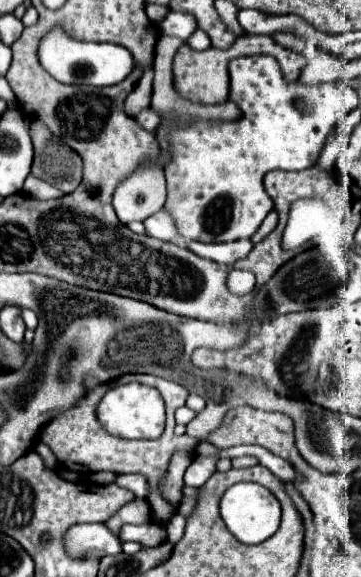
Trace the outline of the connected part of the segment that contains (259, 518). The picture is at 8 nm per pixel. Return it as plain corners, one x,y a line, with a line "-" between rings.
235,483
221,497
221,517
227,525
227,529
241,543
257,545
257,543
263,543
267,537
271,537
277,531
279,519
281,519
281,507
279,507
279,501
273,497
273,493
267,491
263,485

